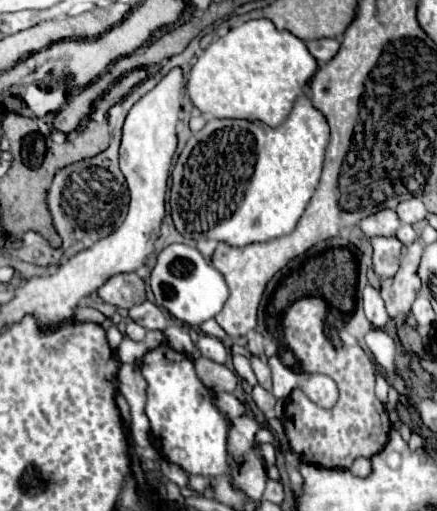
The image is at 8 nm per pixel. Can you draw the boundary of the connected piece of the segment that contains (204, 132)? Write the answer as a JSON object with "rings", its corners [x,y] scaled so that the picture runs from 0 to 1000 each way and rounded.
{"rings":[[[684,186],[666,225],[638,249],[616,249],[593,237],[483,233],[446,260],[414,295],[396,331],[396,362],[387,374],[391,425],[400,448],[428,468],[492,468],[533,483],[602,476],[670,452],[689,429],[739,335],[744,292],[757,256],[744,225],[716,209],[707,186]]]}

